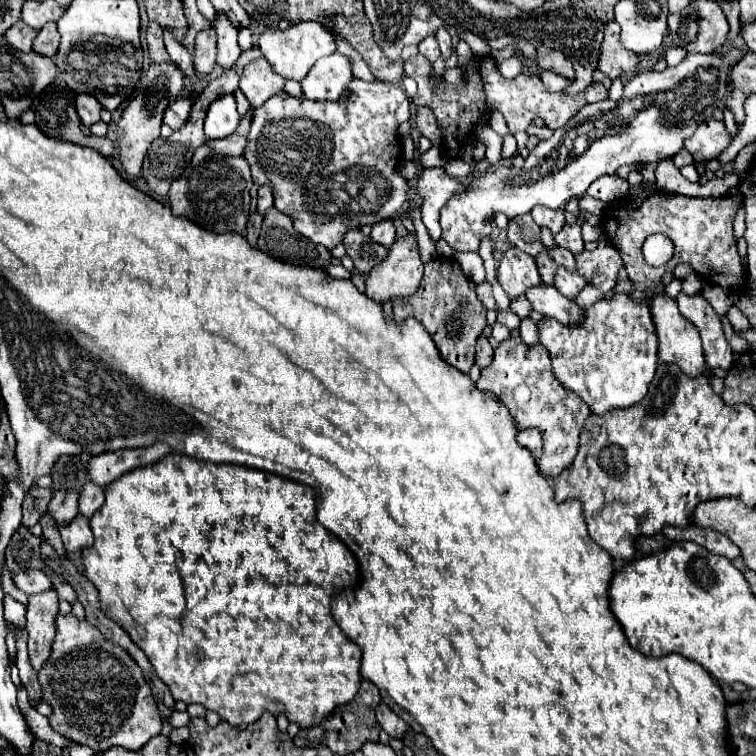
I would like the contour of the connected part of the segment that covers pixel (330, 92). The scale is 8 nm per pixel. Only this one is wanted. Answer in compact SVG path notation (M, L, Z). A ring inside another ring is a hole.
M336 52L326 58L320 58L310 68L310 72L300 82L302 94L306 100L314 102L338 100L352 78L354 74L350 68L350 60Z

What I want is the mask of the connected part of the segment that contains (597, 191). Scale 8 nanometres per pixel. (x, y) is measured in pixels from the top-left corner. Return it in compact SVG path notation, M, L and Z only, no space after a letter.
M614 174L614 176L600 176L588 188L588 194L592 198L602 200L602 202L616 202L616 200L620 200L626 194L626 190L628 190L628 182Z

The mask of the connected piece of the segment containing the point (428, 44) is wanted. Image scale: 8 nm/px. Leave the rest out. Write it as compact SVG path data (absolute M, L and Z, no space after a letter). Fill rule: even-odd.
M428 36L426 40L422 40L418 44L418 48L420 48L420 54L426 56L430 62L436 62L438 56L440 56L440 48L438 48L438 42L436 42L434 36Z

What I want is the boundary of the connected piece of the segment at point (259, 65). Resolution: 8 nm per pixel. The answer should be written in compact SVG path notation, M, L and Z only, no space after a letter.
M264 58L250 62L240 78L240 90L248 98L252 108L264 104L268 98L278 94L282 86L284 86L284 78L274 74L272 66Z

